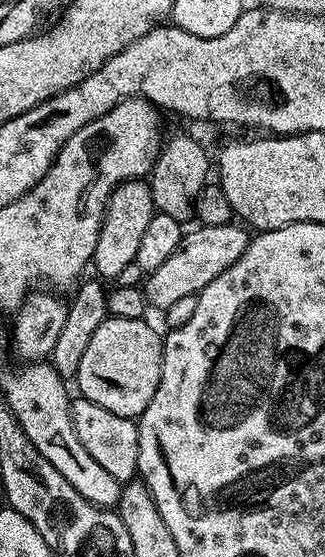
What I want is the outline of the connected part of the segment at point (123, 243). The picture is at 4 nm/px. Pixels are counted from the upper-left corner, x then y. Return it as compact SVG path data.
M124 180L113 187L109 202L101 216L99 238L91 259L92 269L97 269L102 274L102 279L115 280L127 264L137 261L141 237L147 229L147 224L151 224L154 213L148 181Z

